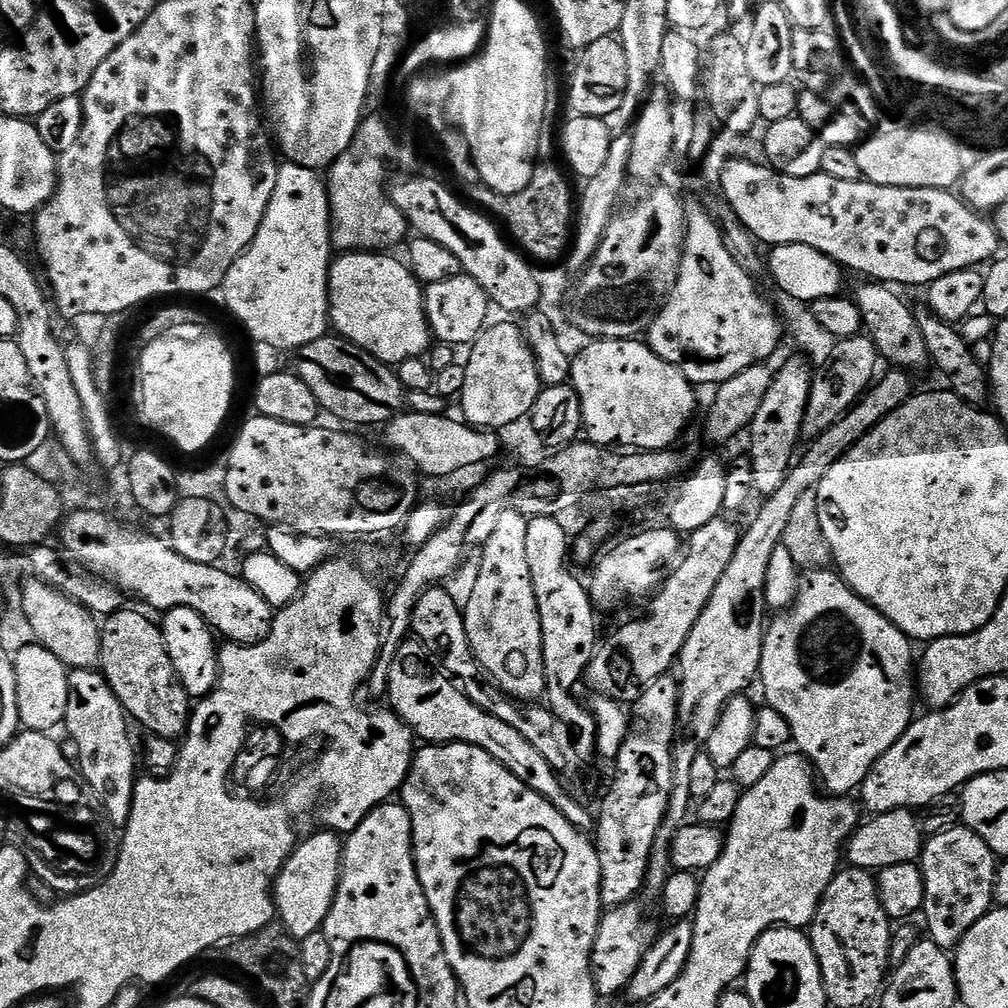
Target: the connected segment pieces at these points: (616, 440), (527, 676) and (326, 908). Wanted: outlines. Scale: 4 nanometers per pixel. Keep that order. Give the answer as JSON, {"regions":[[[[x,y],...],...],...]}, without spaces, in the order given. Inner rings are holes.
{"regions":[[[[593,339],[588,345],[572,356],[572,375],[570,377],[572,389],[578,394],[580,405],[582,406],[582,418],[584,426],[583,435],[587,437],[591,443],[599,444],[602,448],[635,450],[638,452],[660,452],[663,448],[672,448],[675,440],[684,432],[684,427],[692,420],[692,415],[696,412],[696,392],[697,389],[684,375],[680,373],[680,369],[676,368],[670,362],[666,362],[662,358],[658,358],[658,354],[654,354],[654,350],[649,348],[643,339],[635,340],[597,340]]],[[[514,510],[501,515],[479,553],[480,569],[476,572],[476,581],[468,592],[468,601],[462,604],[466,638],[474,658],[478,658],[487,679],[517,702],[536,702],[545,695],[542,624],[539,621],[538,602],[535,601],[534,582],[531,581],[529,562],[526,559],[528,521],[526,516]]],[[[331,830],[316,832],[297,843],[288,861],[282,866],[282,870],[276,876],[274,885],[274,899],[276,902],[276,914],[279,923],[285,932],[299,942],[310,938],[310,934],[323,929],[326,918],[332,909],[332,903],[336,897],[336,887],[340,885],[340,859],[344,853],[344,846],[341,837]]]]}

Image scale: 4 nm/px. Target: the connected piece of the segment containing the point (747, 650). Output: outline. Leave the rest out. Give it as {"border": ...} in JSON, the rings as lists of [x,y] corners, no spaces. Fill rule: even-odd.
{"border":[[[888,370],[873,383],[872,387],[856,401],[854,407],[830,430],[807,445],[808,449],[799,453],[798,459],[788,470],[788,477],[778,486],[774,494],[768,496],[764,505],[756,512],[756,517],[740,534],[740,541],[734,550],[734,558],[730,558],[730,566],[726,566],[726,574],[714,586],[714,594],[710,594],[710,602],[702,610],[694,630],[690,630],[690,638],[686,638],[686,646],[682,646],[678,661],[678,683],[680,685],[680,719],[678,721],[678,739],[672,749],[674,762],[674,786],[670,794],[668,816],[658,830],[658,838],[652,847],[648,873],[644,879],[647,895],[653,898],[663,893],[672,868],[672,837],[677,828],[685,823],[684,815],[688,812],[688,804],[693,803],[690,794],[690,766],[700,752],[705,751],[714,726],[718,726],[718,718],[722,718],[722,710],[730,698],[745,695],[751,684],[757,683],[760,675],[760,659],[766,631],[766,605],[764,587],[766,586],[766,569],[770,566],[770,554],[784,542],[786,522],[790,522],[790,513],[802,494],[815,490],[826,478],[826,473],[834,462],[838,462],[856,445],[859,440],[878,422],[882,422],[898,406],[902,406],[914,395],[912,380],[907,371]]]}

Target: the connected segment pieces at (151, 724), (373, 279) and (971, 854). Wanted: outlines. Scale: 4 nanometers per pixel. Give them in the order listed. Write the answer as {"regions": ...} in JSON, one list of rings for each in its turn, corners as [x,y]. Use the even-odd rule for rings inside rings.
{"regions":[[[[125,606],[103,621],[100,642],[99,671],[108,680],[125,713],[135,723],[137,720],[145,733],[179,741],[188,730],[190,697],[180,685],[174,662],[170,662],[164,633],[157,621],[155,624],[150,617]]],[[[349,252],[337,255],[328,269],[328,318],[335,335],[344,337],[350,343],[353,343],[354,346],[369,352],[376,360],[380,360],[381,363],[389,366],[401,364],[404,360],[414,360],[423,357],[434,340],[432,333],[428,331],[428,319],[424,313],[424,288],[420,281],[413,276],[412,270],[408,267],[407,263],[403,259],[395,260],[392,254]]],[[[957,826],[925,839],[918,867],[924,875],[922,917],[928,923],[927,935],[938,947],[955,949],[961,938],[994,907],[998,858],[971,830]]]]}

